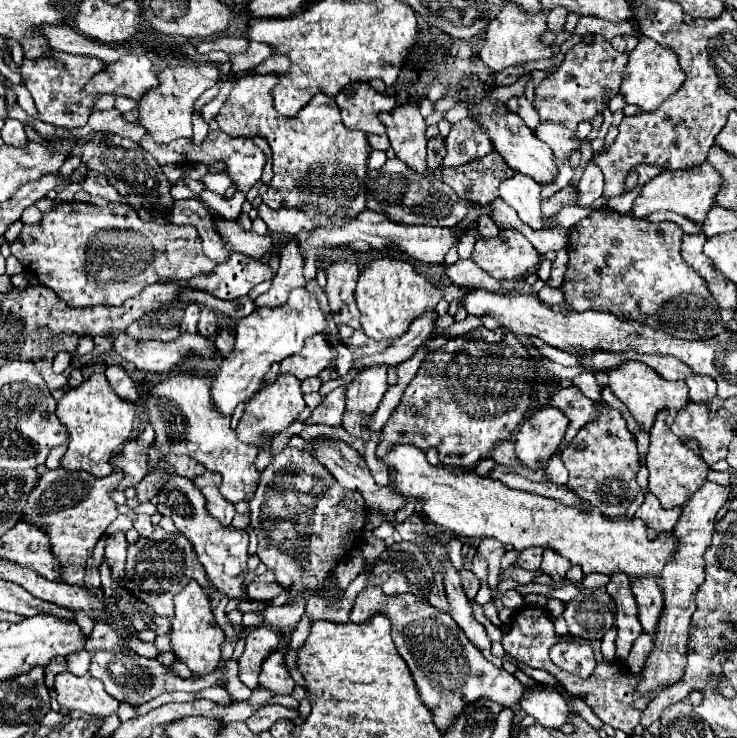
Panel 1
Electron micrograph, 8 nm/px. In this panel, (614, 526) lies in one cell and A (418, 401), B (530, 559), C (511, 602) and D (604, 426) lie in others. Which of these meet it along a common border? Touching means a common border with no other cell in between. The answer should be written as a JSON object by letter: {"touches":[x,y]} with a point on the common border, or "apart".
{"A":{"touches":[405,444]},"B":{"touches":[533,546]},"C":"apart","D":{"touches":[605,515]}}

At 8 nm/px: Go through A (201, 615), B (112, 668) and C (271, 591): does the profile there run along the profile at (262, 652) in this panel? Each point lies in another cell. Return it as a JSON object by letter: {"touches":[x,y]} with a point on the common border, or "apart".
{"A":"apart","B":{"touches":[238,667]},"C":"apart"}

